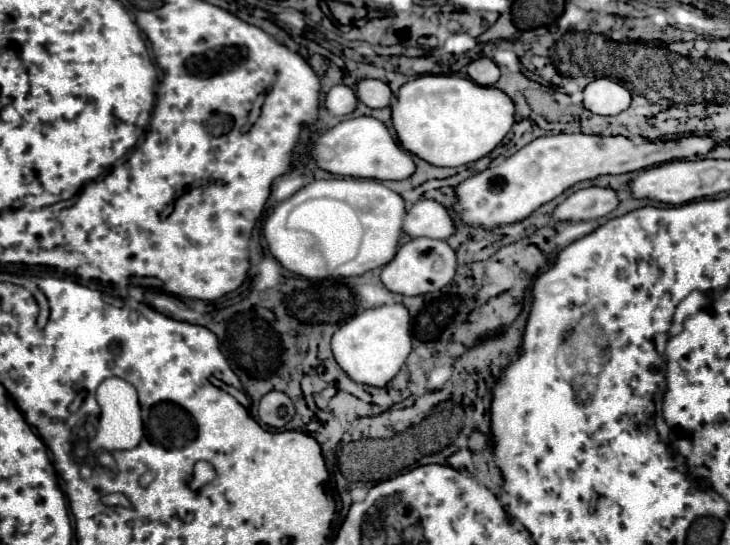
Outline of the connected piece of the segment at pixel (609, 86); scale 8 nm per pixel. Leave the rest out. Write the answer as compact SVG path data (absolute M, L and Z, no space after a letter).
M595 79L583 91L583 105L595 115L619 115L631 105L631 93L611 79Z

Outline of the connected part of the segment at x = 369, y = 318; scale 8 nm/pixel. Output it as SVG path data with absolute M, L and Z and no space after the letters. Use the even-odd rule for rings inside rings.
M401 303L367 309L347 321L331 339L331 349L339 367L355 381L371 387L385 387L403 367L411 353L409 311Z

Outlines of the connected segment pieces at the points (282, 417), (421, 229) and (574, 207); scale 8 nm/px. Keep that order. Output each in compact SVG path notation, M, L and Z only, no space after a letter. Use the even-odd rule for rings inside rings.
M271 391L261 399L259 405L259 419L269 425L269 427L285 427L295 415L293 401L281 393L281 391Z
M425 199L425 201L417 201L407 211L401 231L413 239L415 237L447 239L449 235L453 235L455 227L443 205L439 205L437 201Z
M587 187L571 193L563 203L553 211L555 221L589 221L599 219L611 213L617 207L619 199L613 189Z

